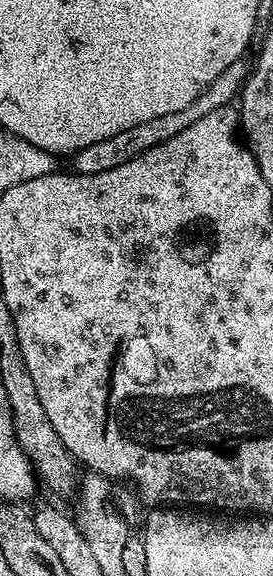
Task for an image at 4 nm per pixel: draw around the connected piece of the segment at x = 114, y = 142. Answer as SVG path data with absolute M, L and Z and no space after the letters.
M240 60L229 64L229 68L225 68L225 72L221 72L221 76L217 76L217 80L213 80L213 84L204 88L201 96L197 96L197 100L193 100L193 104L189 104L189 108L181 108L181 112L168 112L166 116L157 116L154 120L145 120L145 124L136 124L133 128L125 128L125 132L117 132L117 136L105 136L105 140L97 140L97 144L89 144L87 148L76 150L73 155L74 173L109 172L109 168L118 168L121 164L133 160L133 156L141 156L141 152L145 152L157 144L165 144L165 140L173 140L173 136L177 136L177 132L185 132L185 128L189 128L189 124L197 124L197 120L201 120L201 116L207 115L208 112L213 112L213 108L232 105L238 99L243 84L247 80L249 66L248 63L247 66L245 63L246 61Z

